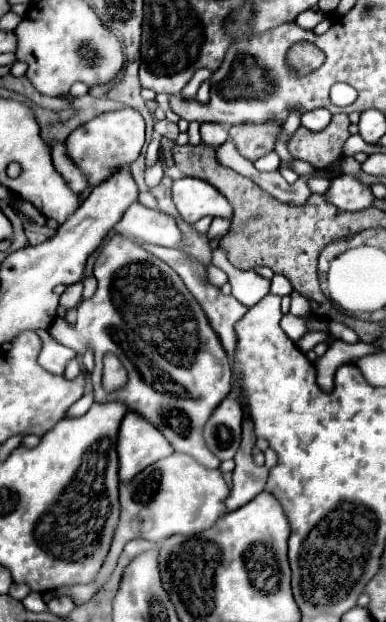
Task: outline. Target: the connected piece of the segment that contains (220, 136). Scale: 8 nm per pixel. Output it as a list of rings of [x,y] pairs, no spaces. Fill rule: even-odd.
[[[202,124],[200,134],[202,134],[202,142],[214,148],[218,148],[228,140],[228,128],[222,124]]]

